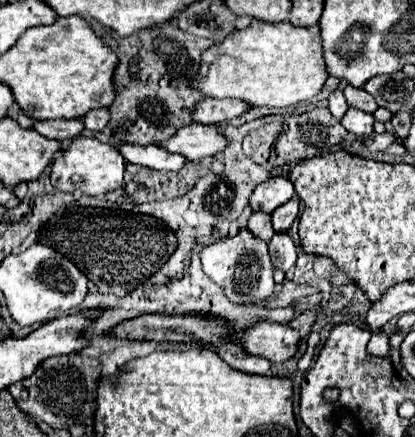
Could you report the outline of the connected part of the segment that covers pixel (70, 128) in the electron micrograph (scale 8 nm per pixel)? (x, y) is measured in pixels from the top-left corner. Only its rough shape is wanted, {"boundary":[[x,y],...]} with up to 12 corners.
{"boundary":[[47,120],[33,126],[55,140],[75,138],[83,132],[81,120]]}

